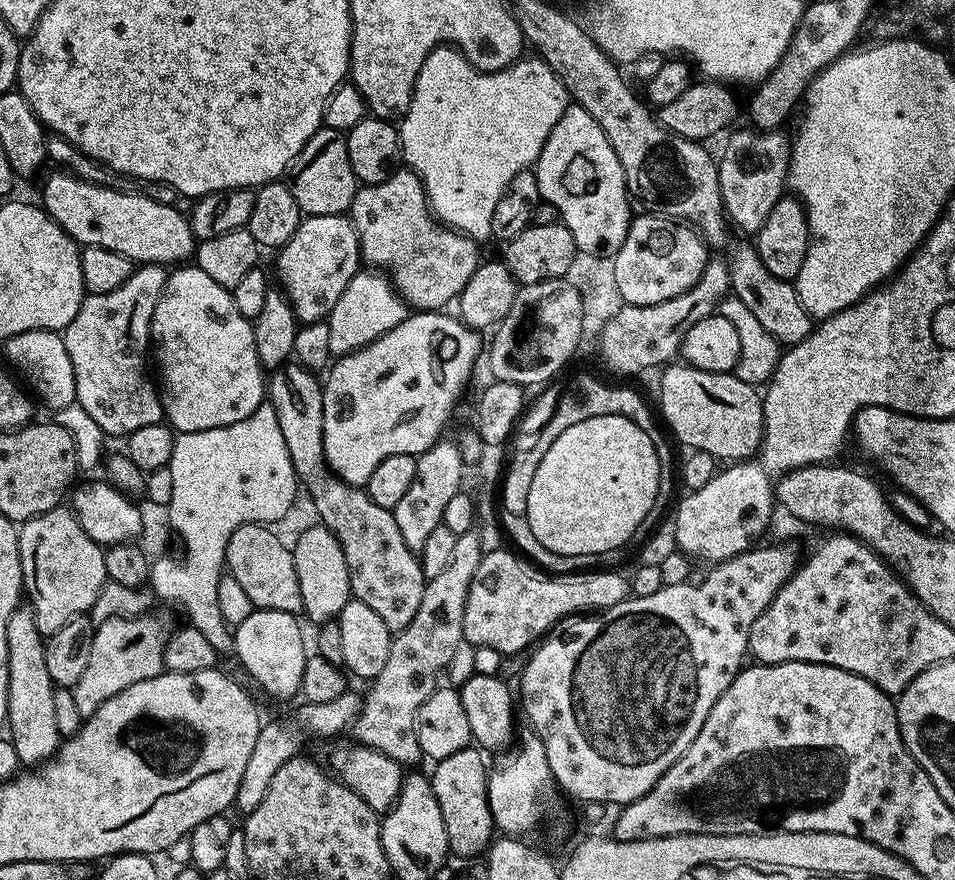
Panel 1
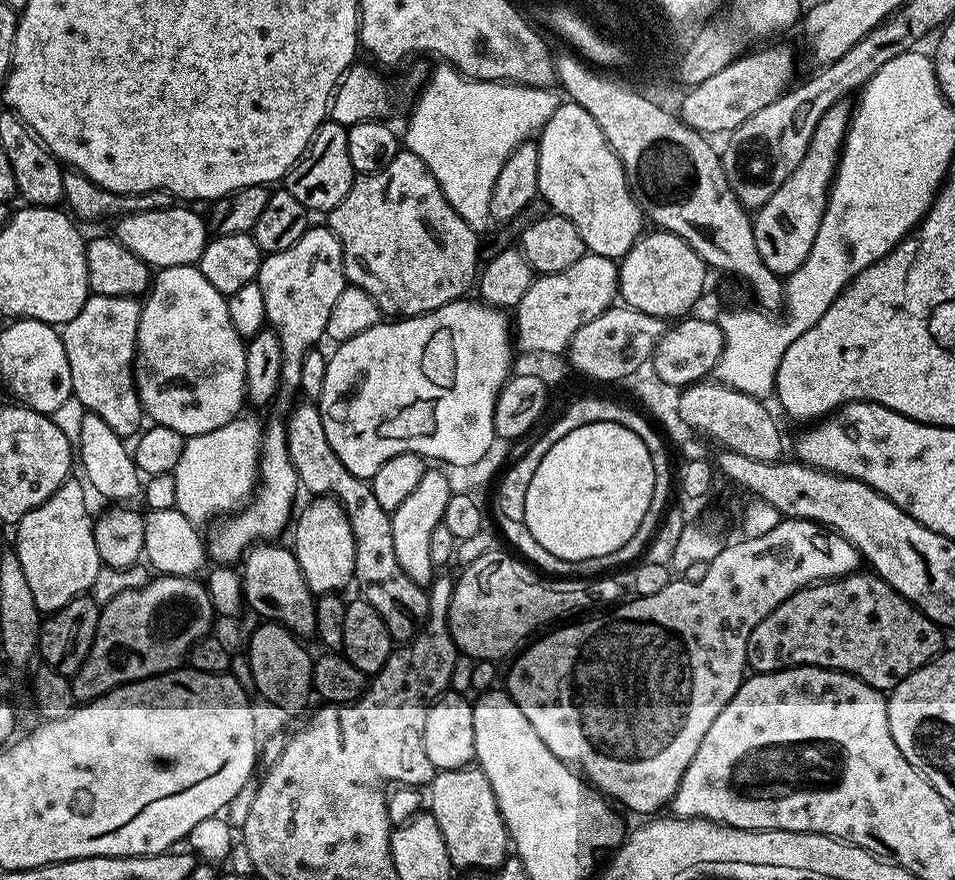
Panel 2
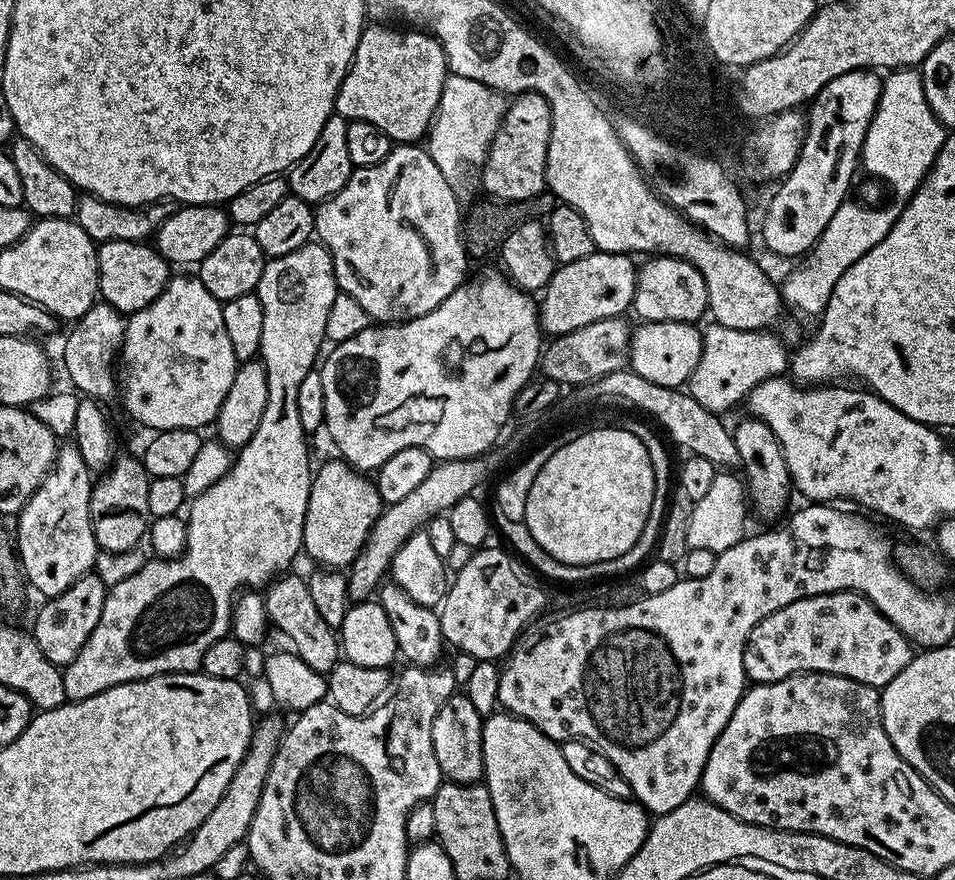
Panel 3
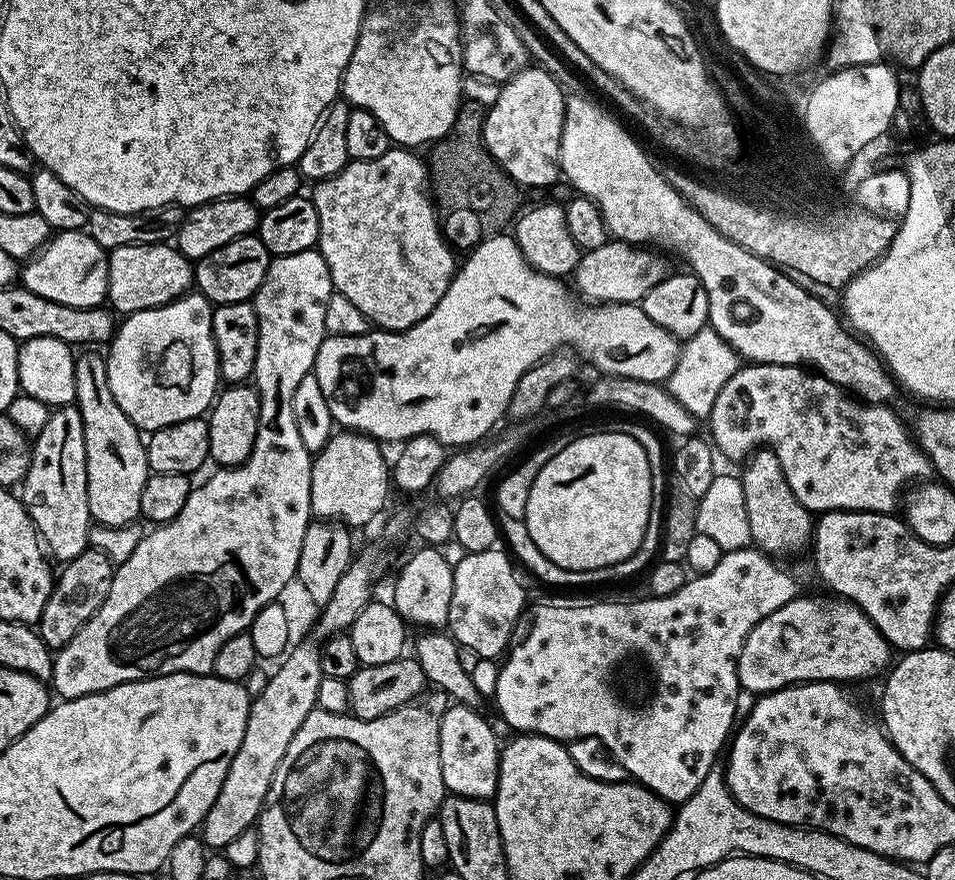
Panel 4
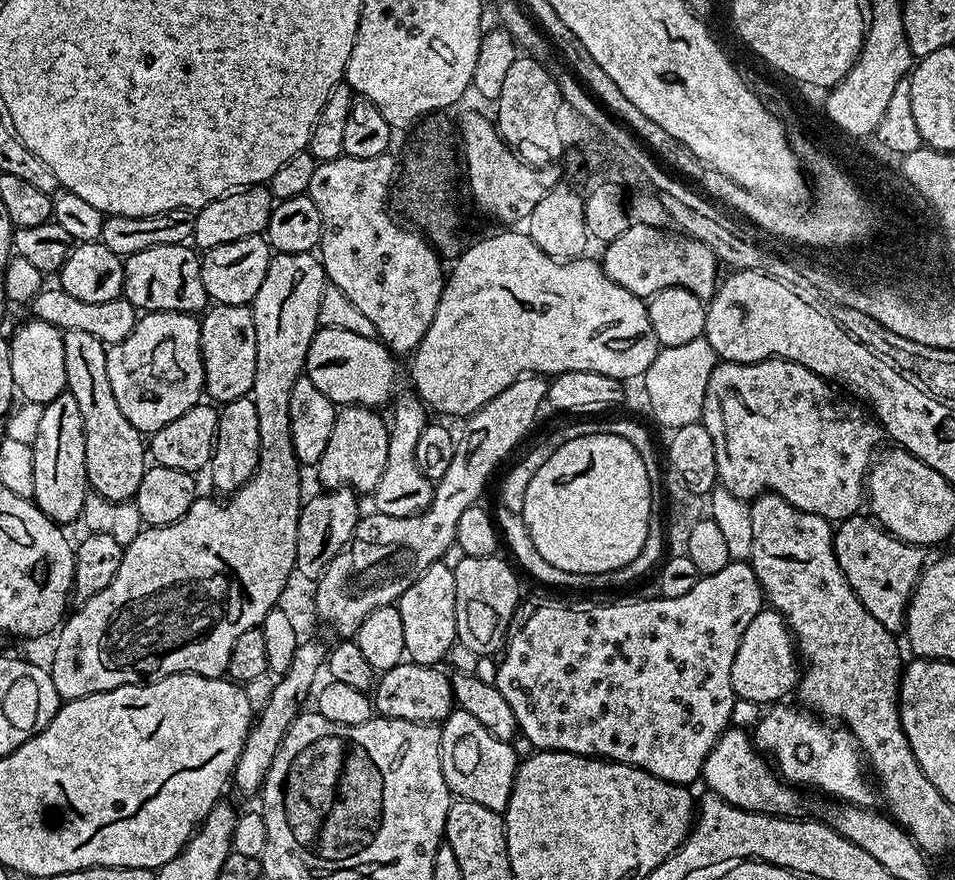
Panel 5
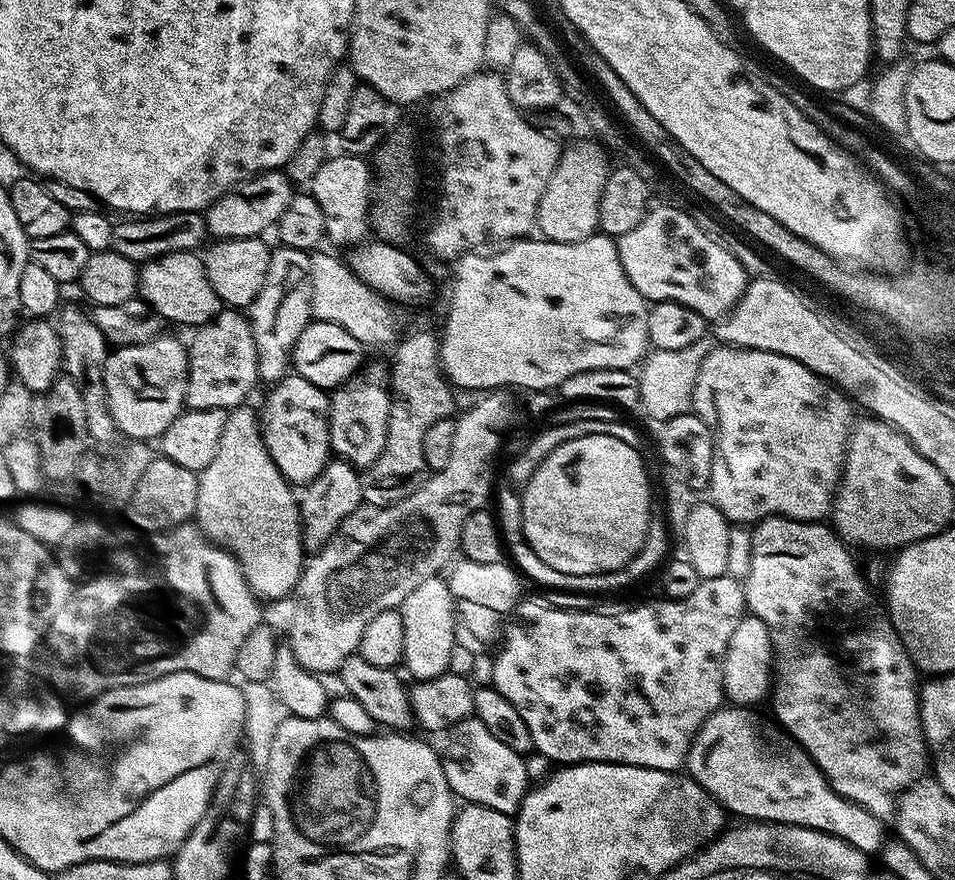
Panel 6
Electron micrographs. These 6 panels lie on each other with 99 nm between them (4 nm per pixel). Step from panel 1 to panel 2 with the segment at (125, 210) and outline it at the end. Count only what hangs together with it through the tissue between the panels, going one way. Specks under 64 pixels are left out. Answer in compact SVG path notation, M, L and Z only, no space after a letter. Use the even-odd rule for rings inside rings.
M177 206L166 210L146 210L133 216L121 216L115 221L114 235L122 246L126 246L142 262L153 269L170 266L199 265L210 233L203 215L191 212L191 207Z

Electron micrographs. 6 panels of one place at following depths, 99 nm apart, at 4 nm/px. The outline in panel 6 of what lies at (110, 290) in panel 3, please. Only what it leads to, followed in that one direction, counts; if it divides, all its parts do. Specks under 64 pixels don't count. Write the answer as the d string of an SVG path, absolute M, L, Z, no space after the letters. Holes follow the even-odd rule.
M175 252L149 260L139 269L139 299L152 307L169 325L209 324L220 313L222 305L210 278L206 278L203 259L196 252Z

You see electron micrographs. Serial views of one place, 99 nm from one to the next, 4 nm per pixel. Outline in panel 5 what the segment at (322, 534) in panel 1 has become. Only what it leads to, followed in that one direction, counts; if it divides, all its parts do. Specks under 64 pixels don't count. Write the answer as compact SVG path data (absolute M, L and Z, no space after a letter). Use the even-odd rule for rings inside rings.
M350 404L341 407L334 418L334 430L330 430L330 442L326 442L326 451L318 465L320 480L325 489L350 488L357 494L375 493L378 478L386 470L388 453L389 421L380 417L381 413L362 404Z

